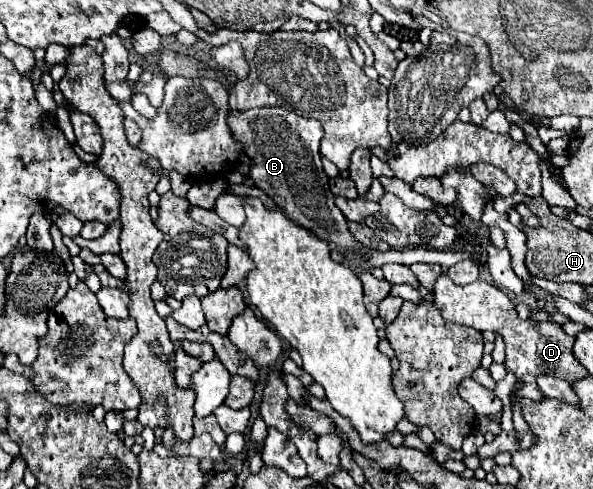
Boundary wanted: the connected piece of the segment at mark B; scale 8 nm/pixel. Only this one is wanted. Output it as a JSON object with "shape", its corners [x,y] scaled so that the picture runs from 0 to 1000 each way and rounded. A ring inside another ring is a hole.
{"shape":[[[437,219],[400,231],[386,227],[383,256],[393,284],[410,292],[410,309],[423,325],[420,358],[430,382],[444,387],[494,456],[528,472],[538,489],[562,497],[575,513],[616,513],[589,476],[585,448],[572,436],[565,403],[555,391],[555,362],[541,342],[538,313],[545,260],[535,243],[514,243],[494,227],[484,231],[477,219]]]}

